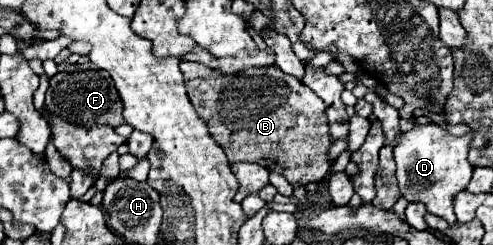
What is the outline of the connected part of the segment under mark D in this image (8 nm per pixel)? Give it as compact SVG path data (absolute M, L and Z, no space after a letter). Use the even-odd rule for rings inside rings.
M429 121L427 125L415 125L411 131L403 133L399 145L395 145L393 149L401 195L407 201L425 203L429 213L443 217L447 223L455 223L455 195L467 187L475 169L467 159L473 135L475 131L471 129L463 137L455 137L447 131L447 127L437 125L433 121Z

